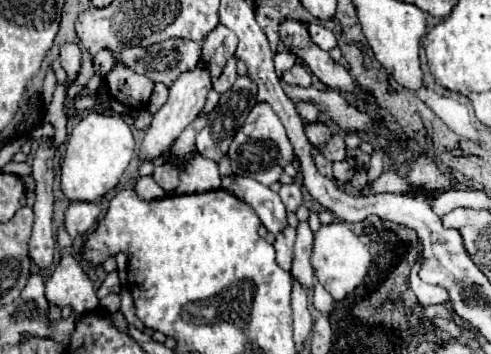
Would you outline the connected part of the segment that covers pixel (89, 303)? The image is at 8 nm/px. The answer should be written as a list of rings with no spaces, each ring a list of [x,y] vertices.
[[[58,226],[56,240],[62,248],[62,260],[56,272],[46,282],[46,298],[50,304],[66,306],[70,304],[78,314],[86,314],[98,308],[100,300],[92,288],[92,282],[82,272],[78,260],[72,256],[72,238],[64,228]]]

